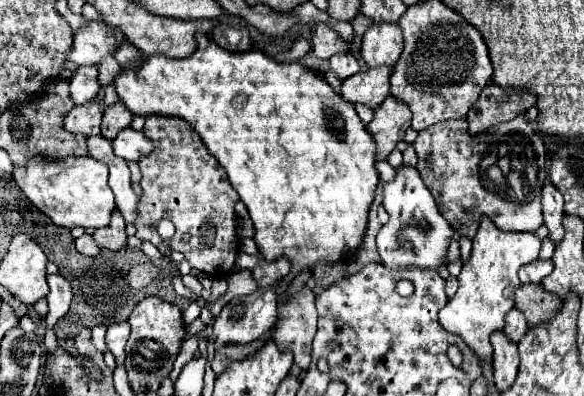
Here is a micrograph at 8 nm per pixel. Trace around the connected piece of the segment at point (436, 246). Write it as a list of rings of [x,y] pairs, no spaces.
[[[408,165],[396,167],[394,179],[384,183],[382,205],[390,215],[390,221],[380,229],[376,239],[382,263],[394,269],[402,269],[410,265],[424,267],[424,269],[438,269],[442,263],[446,263],[444,257],[454,229],[438,213],[436,201],[430,189],[424,185],[416,167],[408,167]]]

